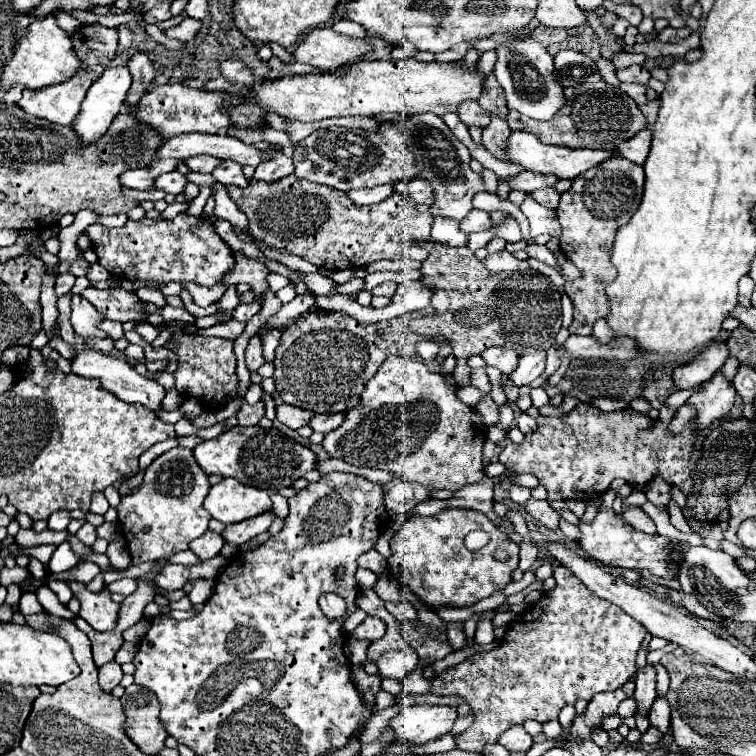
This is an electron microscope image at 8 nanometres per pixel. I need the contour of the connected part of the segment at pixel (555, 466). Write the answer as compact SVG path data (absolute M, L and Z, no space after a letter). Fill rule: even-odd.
M714 375L700 393L692 395L686 405L696 411L694 425L682 433L670 433L666 423L652 421L648 413L622 409L606 413L594 403L578 403L566 417L538 417L538 431L528 433L522 443L508 443L498 455L500 463L514 473L530 473L538 477L548 491L548 501L578 499L592 501L604 493L614 479L624 479L628 485L648 485L658 475L678 487L684 495L694 491L690 475L690 455L696 437L710 423L724 419L734 405L736 391L722 375Z

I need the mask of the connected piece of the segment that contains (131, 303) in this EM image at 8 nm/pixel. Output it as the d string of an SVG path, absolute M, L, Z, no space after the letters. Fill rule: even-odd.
M88 287L82 293L82 297L88 299L96 307L96 311L104 313L106 319L120 321L120 323L126 323L126 321L146 323L146 319L148 319L148 313L140 301L140 297L134 291L124 291L122 287L106 289L106 291Z

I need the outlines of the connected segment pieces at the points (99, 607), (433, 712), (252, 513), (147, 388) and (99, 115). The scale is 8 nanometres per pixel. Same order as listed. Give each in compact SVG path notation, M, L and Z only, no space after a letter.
M67 582L67 584L80 602L80 617L84 621L88 621L98 631L114 629L118 609L116 603L112 603L110 599L108 589L102 589L100 593L90 593L82 583Z
M414 705L390 719L396 737L406 743L424 745L448 733L456 721L456 707L448 705Z
M228 477L218 485L212 485L208 497L204 499L204 509L212 515L212 519L232 525L270 511L272 501L266 491L242 485Z
M76 345L78 349L78 355L76 359L72 359L72 373L80 375L80 377L94 377L94 379L100 379L102 385L114 393L116 397L120 397L122 401L126 403L138 403L138 405L144 405L152 411L160 411L162 409L162 399L166 395L164 387L158 385L156 381L150 381L142 375L138 375L126 361L122 359L114 359L102 351L96 351L96 349L88 349L84 345Z
M124 65L106 69L106 73L102 73L102 77L90 85L90 89L88 89L88 93L86 93L86 97L82 101L82 109L76 115L76 119L72 121L74 123L72 129L74 129L76 137L80 139L80 143L84 147L98 141L108 131L112 119L120 113L120 109L124 105L124 97L128 93L130 85L132 85L132 77L130 77L130 71Z

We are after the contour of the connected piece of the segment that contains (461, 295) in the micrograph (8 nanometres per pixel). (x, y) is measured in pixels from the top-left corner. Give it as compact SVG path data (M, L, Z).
M424 241L428 259L422 263L422 281L438 285L430 305L436 309L432 317L424 317L424 329L412 329L426 337L446 337L458 361L454 379L458 387L470 385L468 359L490 347L508 347L518 355L546 351L556 343L562 327L562 295L554 283L542 275L490 273L468 247L446 247L442 243Z

